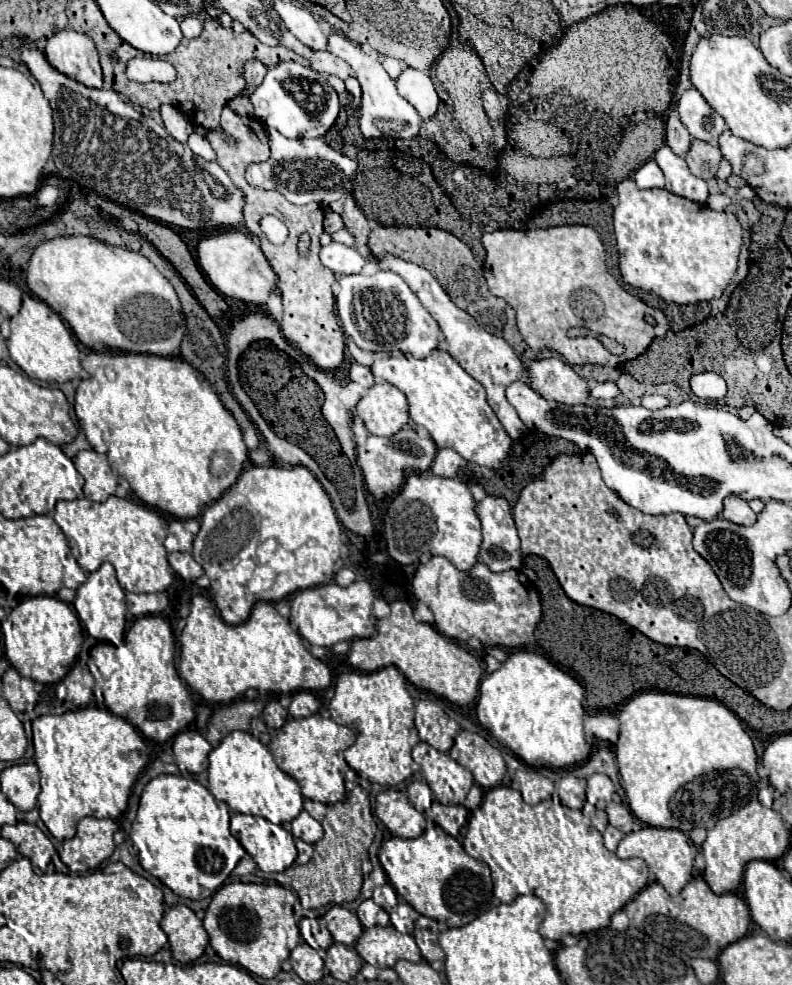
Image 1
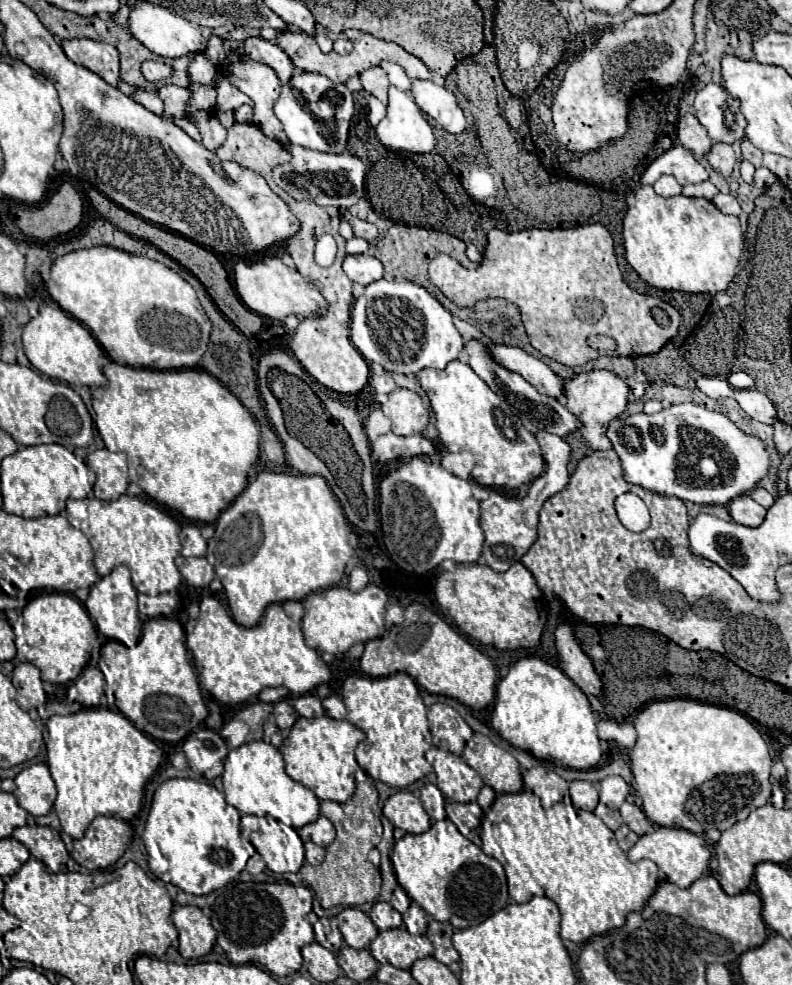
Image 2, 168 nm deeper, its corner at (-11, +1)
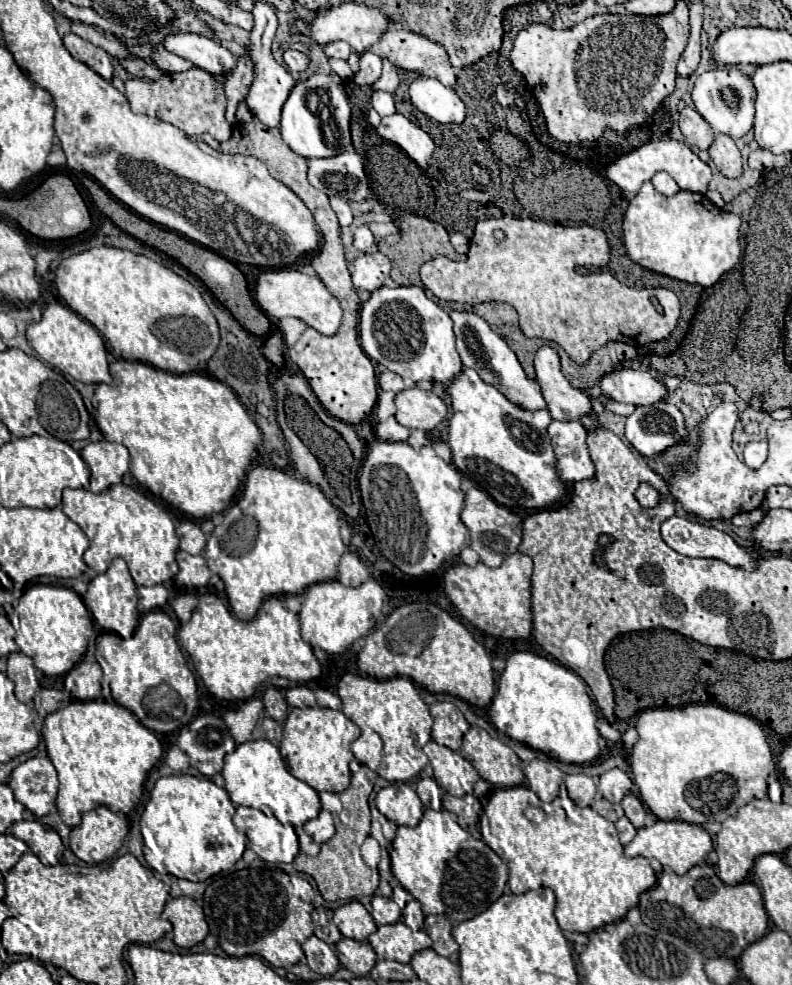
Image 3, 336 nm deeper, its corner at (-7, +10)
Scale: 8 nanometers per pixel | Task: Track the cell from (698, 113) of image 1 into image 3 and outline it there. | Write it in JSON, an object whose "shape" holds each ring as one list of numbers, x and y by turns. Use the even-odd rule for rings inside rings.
{"shape":[[710,70,696,78,692,100,696,110,704,116,704,120,720,134,728,134,734,140,746,136,752,130,754,124,754,98,756,90,748,74,742,74,740,70]]}

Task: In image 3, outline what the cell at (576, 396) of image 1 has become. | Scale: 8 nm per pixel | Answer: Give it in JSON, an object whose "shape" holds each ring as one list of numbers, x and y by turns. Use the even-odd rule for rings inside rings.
{"shape":[[621,368,600,380,602,394,634,406,652,406,668,396,668,388,649,371]]}

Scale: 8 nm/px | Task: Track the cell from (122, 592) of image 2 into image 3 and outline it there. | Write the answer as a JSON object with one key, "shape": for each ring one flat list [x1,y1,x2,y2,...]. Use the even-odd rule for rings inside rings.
{"shape":[[116,558,110,568,104,574,98,574,90,584,88,592,84,596,86,608,92,612,94,620,108,632,116,632,122,638,130,638,134,634,134,628,140,620,138,614,138,598,136,598,136,584,128,572,128,566,122,558]]}

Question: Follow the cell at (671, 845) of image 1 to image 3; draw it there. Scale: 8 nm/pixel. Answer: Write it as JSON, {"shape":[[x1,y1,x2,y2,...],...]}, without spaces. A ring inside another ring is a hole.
{"shape":[[624,816,616,822,616,828,618,828,618,838,620,838,620,844,628,844,624,848,624,854,628,858,632,856,644,856,644,858,656,858,664,868,670,868,672,872,676,874,686,874,692,866,700,864,708,852,712,850,712,838,710,834,704,830,704,826,698,826,698,824,688,824,688,822,678,822,678,820,672,820,672,822,664,822,664,820,658,820,654,826,650,828,640,828,638,834,636,834,636,828,632,826,632,822]]}

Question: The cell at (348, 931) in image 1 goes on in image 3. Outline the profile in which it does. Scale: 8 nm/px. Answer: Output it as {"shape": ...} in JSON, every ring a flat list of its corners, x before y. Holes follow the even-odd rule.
{"shape":[[356,900,340,906,334,912,334,924,340,928,340,932,346,938,352,938,352,940,366,940,376,930,376,924,370,912]]}

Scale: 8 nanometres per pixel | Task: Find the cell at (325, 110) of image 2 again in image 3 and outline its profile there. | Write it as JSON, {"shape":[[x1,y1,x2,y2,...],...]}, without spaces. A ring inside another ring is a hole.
{"shape":[[312,74,306,82,298,82,288,96,284,110,282,110,282,122,280,122,280,132,284,144,294,150,302,158,330,158,338,156,346,150,352,148,350,140,350,104,342,88,342,78,336,74,324,76,324,74]]}

